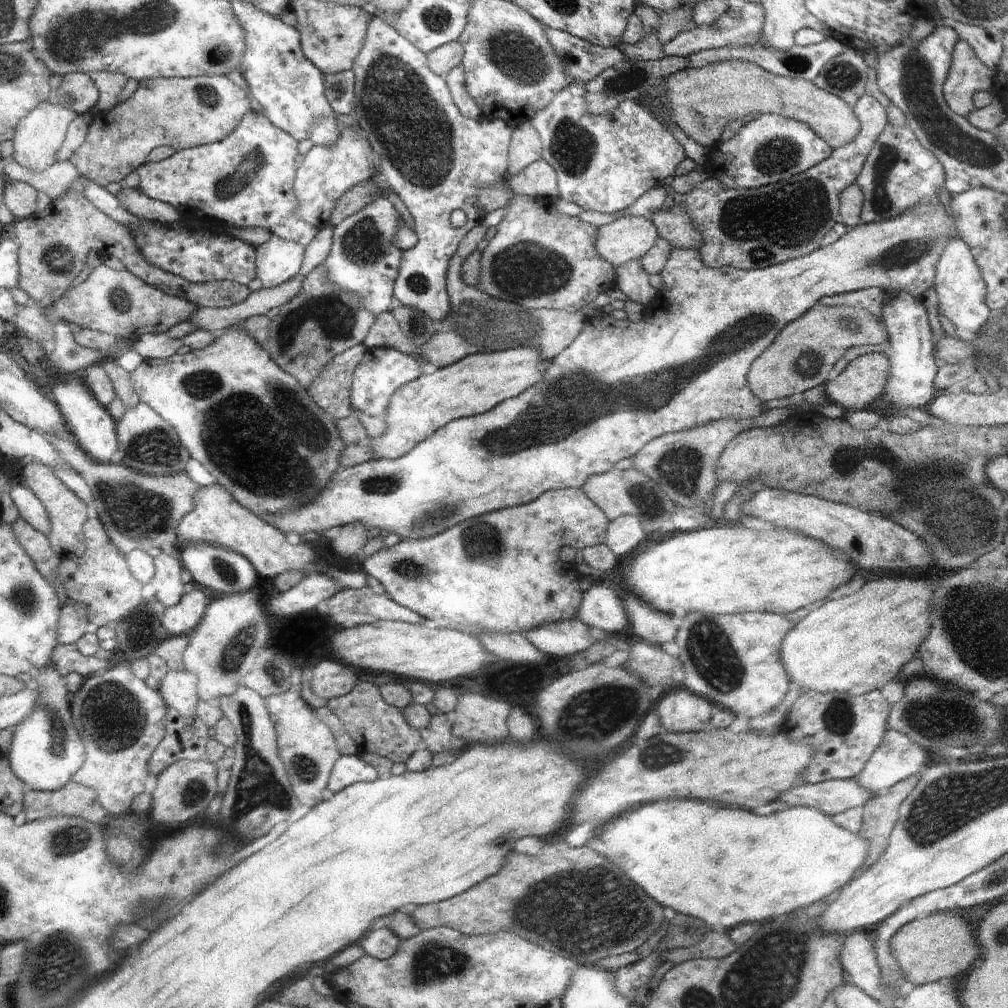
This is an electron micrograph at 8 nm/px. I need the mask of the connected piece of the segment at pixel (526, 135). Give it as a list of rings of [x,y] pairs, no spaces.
[[[524,121],[513,129],[509,146],[507,178],[516,176],[525,166],[541,158],[543,146],[538,131]]]

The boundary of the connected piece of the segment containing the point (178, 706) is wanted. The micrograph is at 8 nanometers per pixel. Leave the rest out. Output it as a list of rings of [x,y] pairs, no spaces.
[[[168,670],[162,677],[159,691],[168,708],[173,708],[184,718],[193,717],[197,712],[197,676],[186,670]]]

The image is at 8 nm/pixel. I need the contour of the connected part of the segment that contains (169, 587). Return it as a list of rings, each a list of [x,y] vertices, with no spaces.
[[[150,549],[150,556],[153,558],[154,563],[154,576],[150,580],[146,588],[150,588],[148,592],[149,596],[152,596],[152,599],[159,599],[165,606],[174,606],[182,598],[184,594],[184,586],[180,576],[182,576],[182,566],[178,564],[178,551],[176,549],[166,550],[166,549]]]

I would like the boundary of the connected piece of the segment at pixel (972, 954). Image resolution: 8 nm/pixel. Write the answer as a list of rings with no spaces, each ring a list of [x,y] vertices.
[[[958,911],[932,914],[902,926],[892,938],[892,948],[902,962],[902,972],[906,972],[906,978],[912,984],[936,982],[940,978],[970,972],[972,962],[976,962],[976,958],[982,954],[978,942],[970,934],[968,924]]]

